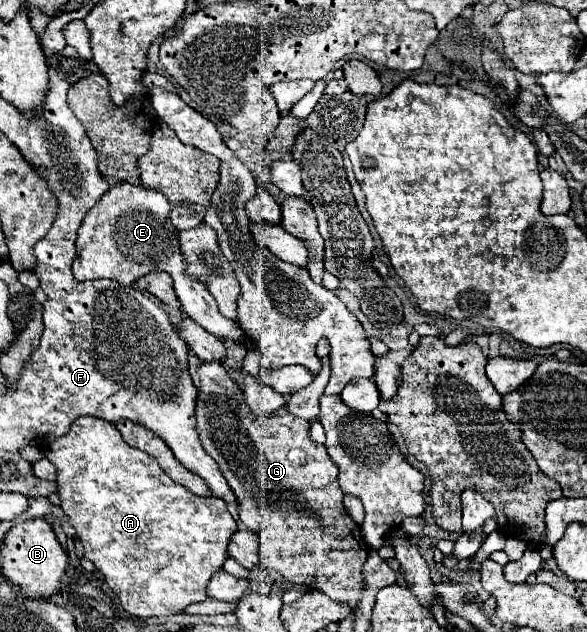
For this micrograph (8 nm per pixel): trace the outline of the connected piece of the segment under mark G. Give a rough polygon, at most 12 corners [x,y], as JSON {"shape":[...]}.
{"shape":[[198,365],[200,441],[259,565],[356,607],[368,557],[338,467],[286,405]]}

